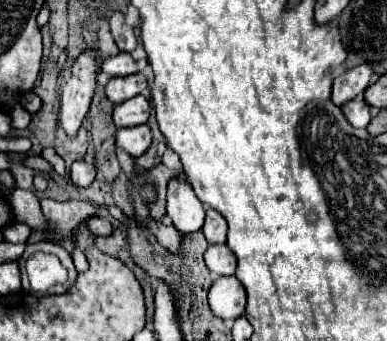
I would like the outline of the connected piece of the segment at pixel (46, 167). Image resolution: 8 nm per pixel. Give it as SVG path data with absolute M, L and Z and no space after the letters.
M27 157L25 161L23 161L23 165L25 167L29 167L29 169L33 169L33 171L51 171L51 165L43 159L43 157Z

